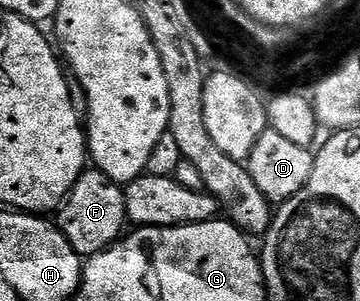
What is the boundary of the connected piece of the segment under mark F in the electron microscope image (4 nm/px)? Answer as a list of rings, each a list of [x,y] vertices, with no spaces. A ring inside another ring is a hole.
[[[94,167],[84,169],[57,213],[57,224],[79,256],[90,259],[104,253],[124,236],[128,228],[124,186]]]

